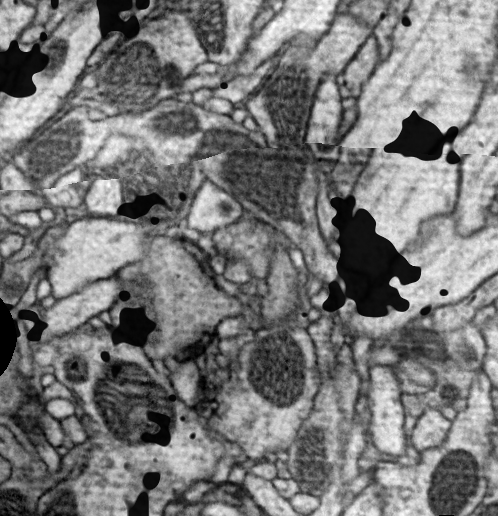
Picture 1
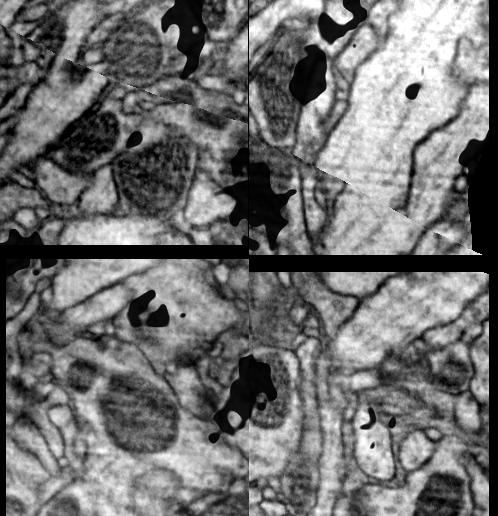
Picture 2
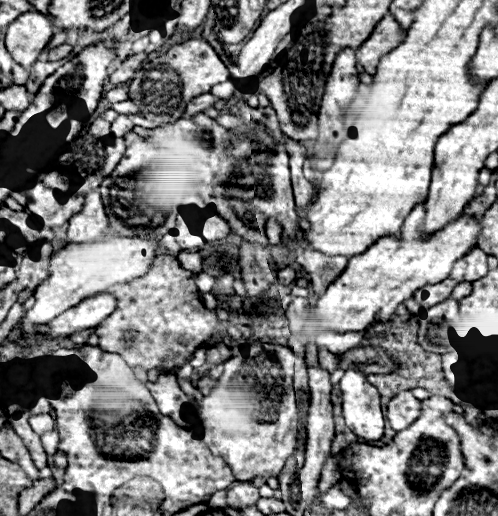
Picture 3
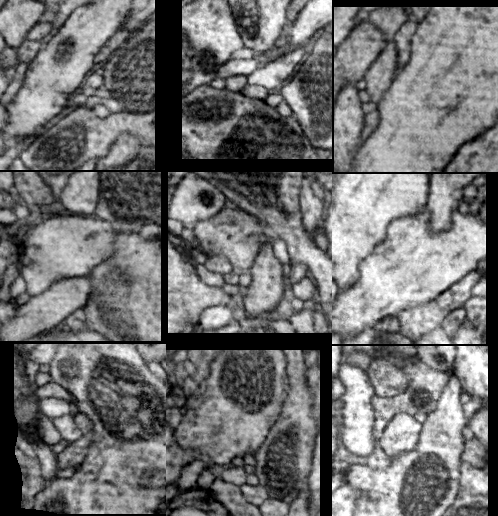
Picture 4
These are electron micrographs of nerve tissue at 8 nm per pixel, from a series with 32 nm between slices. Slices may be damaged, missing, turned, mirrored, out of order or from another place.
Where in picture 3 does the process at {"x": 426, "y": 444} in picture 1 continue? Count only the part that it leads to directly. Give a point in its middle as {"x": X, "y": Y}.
{"x": 404, "y": 409}

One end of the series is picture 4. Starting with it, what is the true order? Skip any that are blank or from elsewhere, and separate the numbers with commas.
4, 1, 2, 3

